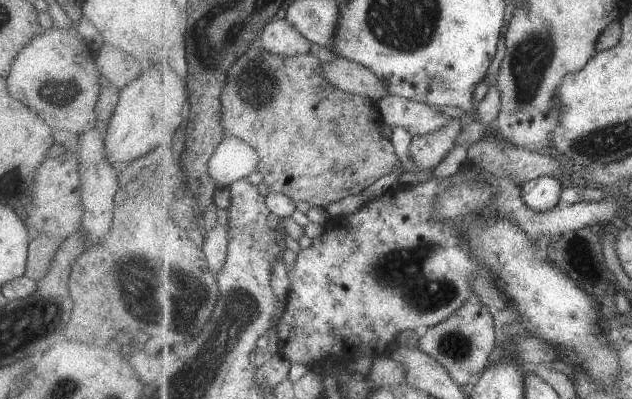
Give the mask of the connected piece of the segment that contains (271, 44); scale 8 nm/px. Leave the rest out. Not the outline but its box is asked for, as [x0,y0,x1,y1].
[260,18,313,57]

